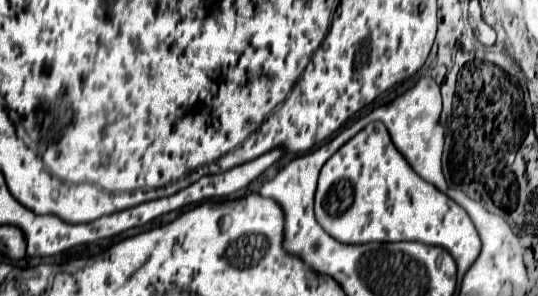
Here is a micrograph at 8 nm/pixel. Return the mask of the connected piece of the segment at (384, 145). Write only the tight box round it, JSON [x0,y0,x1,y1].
[315,122,481,278]

